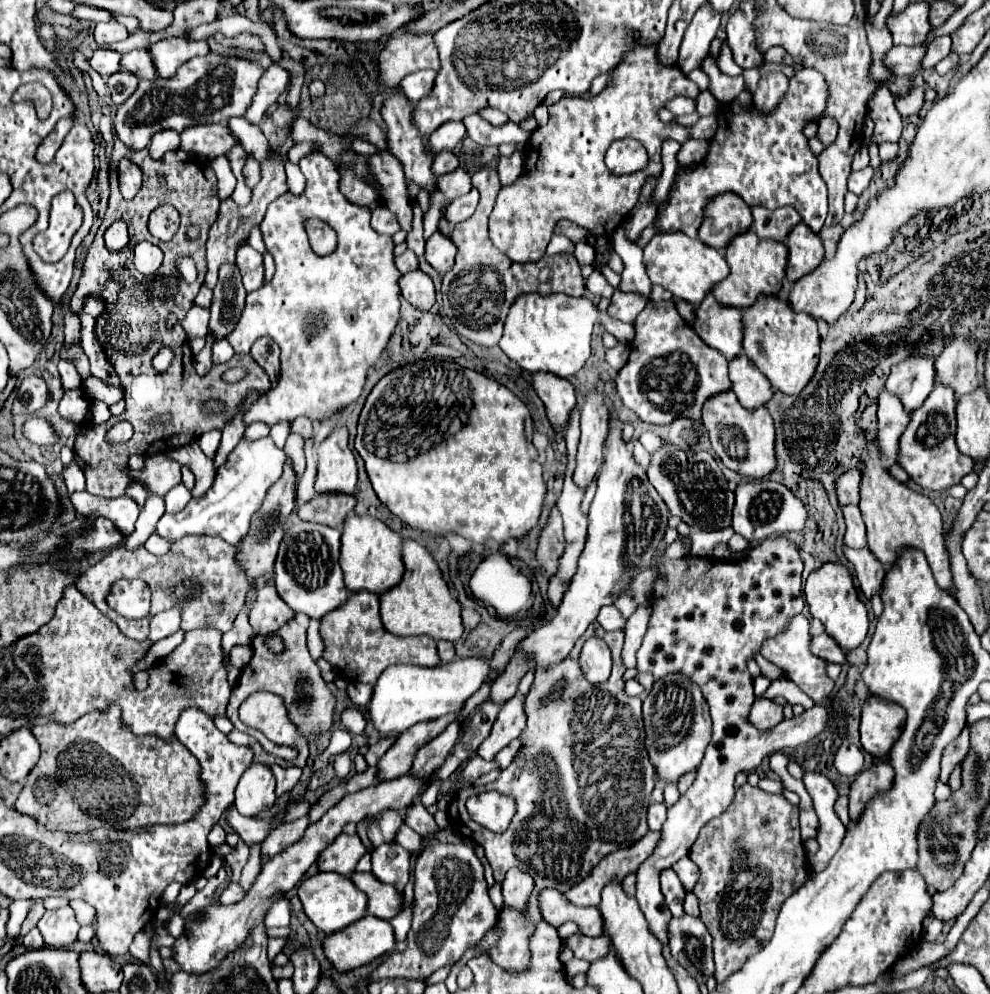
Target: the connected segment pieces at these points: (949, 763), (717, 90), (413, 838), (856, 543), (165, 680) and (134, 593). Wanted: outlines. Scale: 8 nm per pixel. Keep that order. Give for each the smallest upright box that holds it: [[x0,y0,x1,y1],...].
[[940,729,968,783],[700,55,746,103],[396,825,422,851],[842,505,866,549],[6,585,230,739],[108,579,150,619]]

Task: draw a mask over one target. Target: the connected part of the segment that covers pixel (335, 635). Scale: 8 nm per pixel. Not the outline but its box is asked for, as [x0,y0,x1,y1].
[320,591,440,685]

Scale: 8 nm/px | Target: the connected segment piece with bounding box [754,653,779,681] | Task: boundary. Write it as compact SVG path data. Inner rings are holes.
M760 653L755 654L754 660L760 667L760 672L762 676L767 677L771 681L774 681L779 678L779 668L772 662L762 657Z

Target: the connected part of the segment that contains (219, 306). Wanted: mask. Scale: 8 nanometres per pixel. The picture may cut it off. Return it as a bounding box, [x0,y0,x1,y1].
[208,263,246,341]

